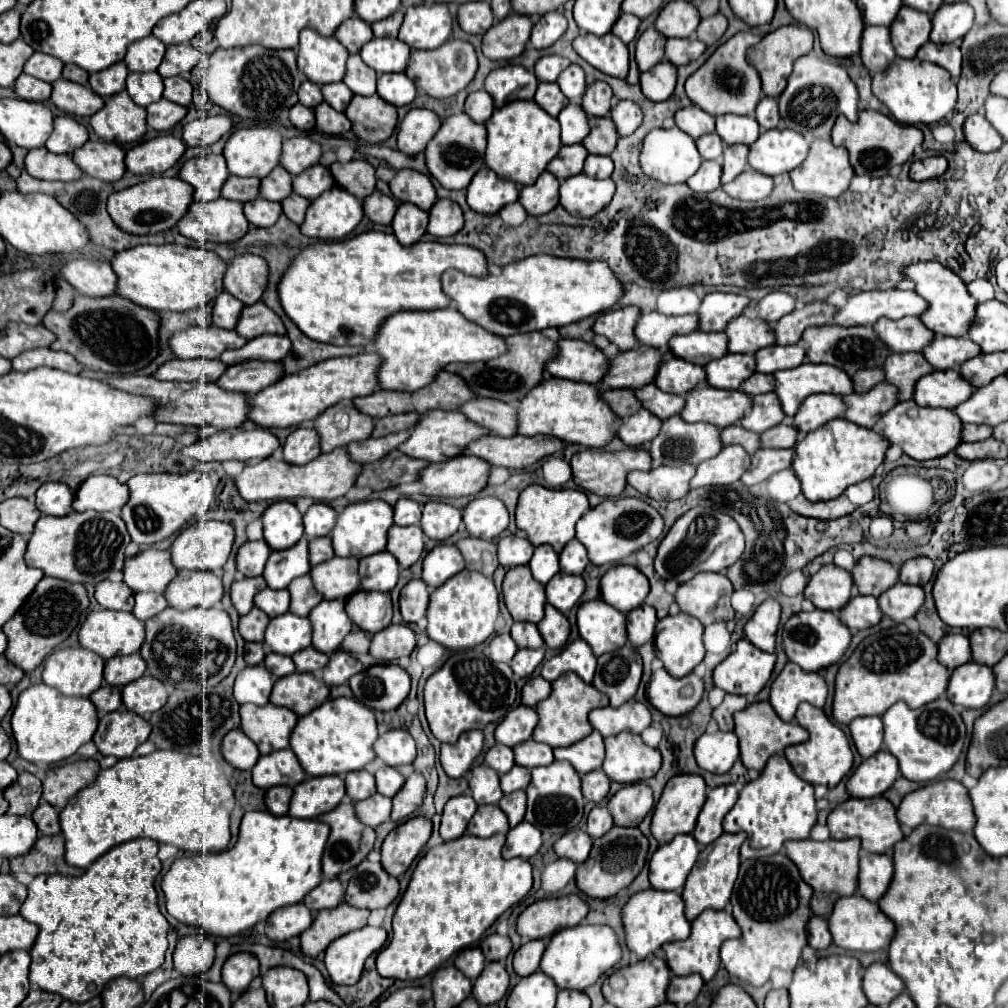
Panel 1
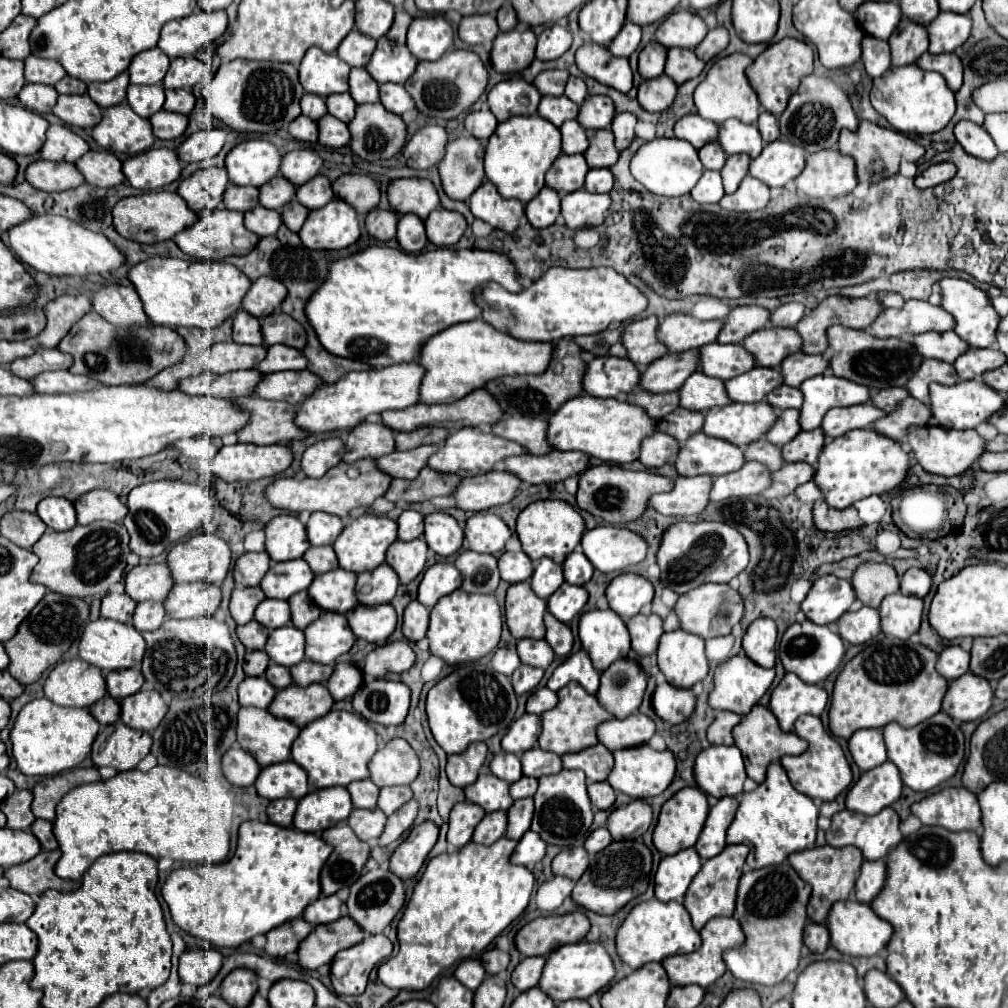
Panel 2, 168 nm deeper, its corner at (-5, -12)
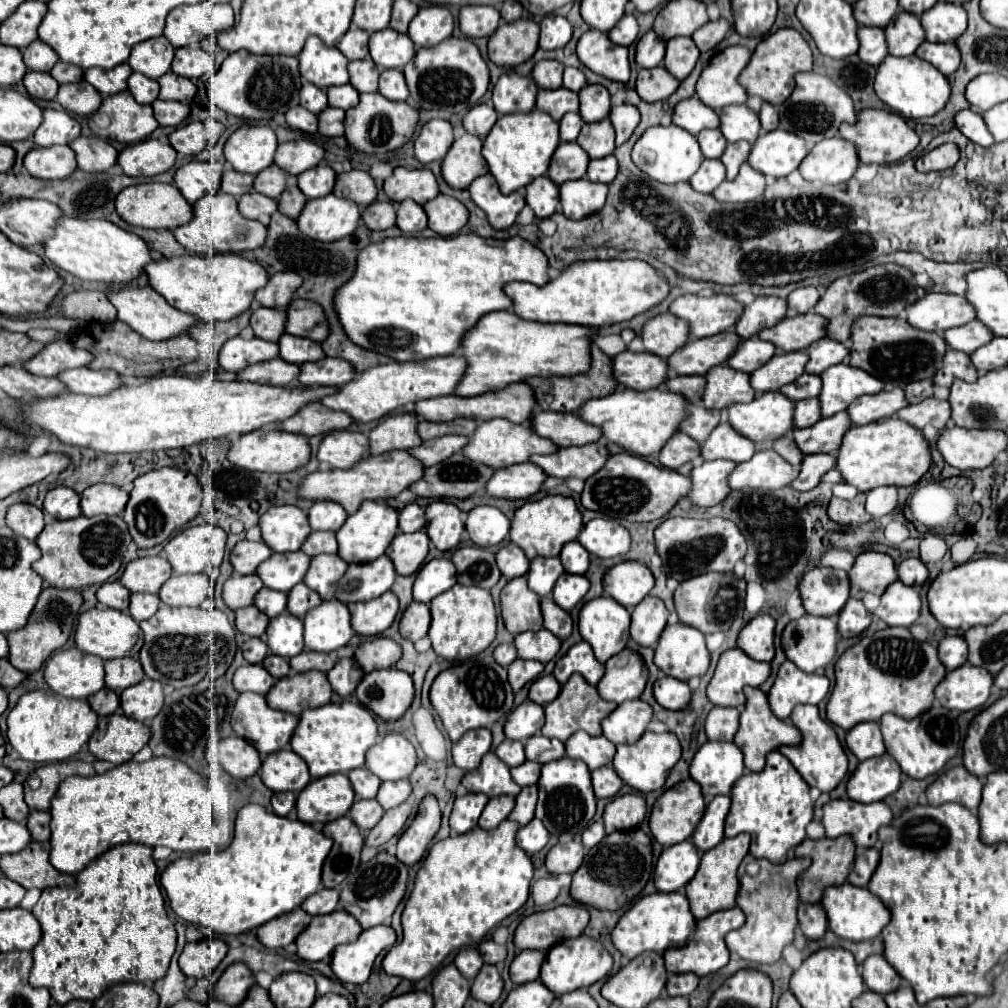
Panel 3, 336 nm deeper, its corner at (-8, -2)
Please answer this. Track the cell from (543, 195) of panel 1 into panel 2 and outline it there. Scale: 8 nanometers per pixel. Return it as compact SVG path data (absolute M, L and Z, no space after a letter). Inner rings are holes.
M545 186L527 206L525 216L533 228L547 228L555 224L557 216L561 214L561 200L555 190Z

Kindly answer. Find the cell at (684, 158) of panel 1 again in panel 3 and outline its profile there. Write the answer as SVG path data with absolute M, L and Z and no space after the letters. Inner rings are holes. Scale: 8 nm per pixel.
M670 124L670 126L648 128L640 136L640 140L634 144L632 160L640 170L644 170L654 180L658 180L662 184L676 184L676 182L688 182L690 180L690 176L694 174L694 170L698 170L698 166L702 162L702 154L700 154L696 136L686 132L684 128Z

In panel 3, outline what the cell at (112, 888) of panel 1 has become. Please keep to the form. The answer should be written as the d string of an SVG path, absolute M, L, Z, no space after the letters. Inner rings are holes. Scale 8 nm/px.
M120 844L110 848L108 852L104 852L100 858L96 858L90 866L86 866L78 876L76 876L76 886L74 888L46 888L42 890L40 900L36 902L36 906L32 908L34 918L40 922L42 926L42 938L40 942L34 946L32 950L32 970L30 970L30 986L44 986L48 988L50 996L54 1002L58 1004L66 1004L70 1000L96 1000L100 998L110 986L118 984L118 982L142 982L142 984L152 984L158 978L162 978L168 970L170 958L176 950L176 930L174 930L174 922L168 918L166 908L164 908L164 896L156 884L156 864L152 860L152 848L144 846L144 844Z

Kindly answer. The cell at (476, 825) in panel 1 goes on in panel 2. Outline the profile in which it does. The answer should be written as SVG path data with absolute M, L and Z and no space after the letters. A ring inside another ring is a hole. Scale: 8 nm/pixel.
M503 810L485 814L485 818L475 828L473 842L483 844L483 846L491 846L493 842L497 842L505 834L505 828L507 828L507 814Z

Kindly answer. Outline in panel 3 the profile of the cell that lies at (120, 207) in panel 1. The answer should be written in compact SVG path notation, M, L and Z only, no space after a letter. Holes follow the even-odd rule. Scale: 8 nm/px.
M146 182L146 184L124 188L116 198L116 212L128 224L140 226L140 228L168 228L170 230L170 228L178 228L178 226L190 222L190 218L194 218L192 206L186 202L186 198L180 194L180 190L172 184L162 184L162 182Z

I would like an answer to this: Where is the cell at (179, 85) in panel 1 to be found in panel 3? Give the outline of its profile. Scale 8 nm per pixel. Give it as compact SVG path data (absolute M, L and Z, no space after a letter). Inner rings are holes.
M166 72L164 76L160 76L158 84L160 84L158 98L162 98L162 100L178 100L178 102L190 104L196 94L196 86L190 80L182 78L174 72Z

